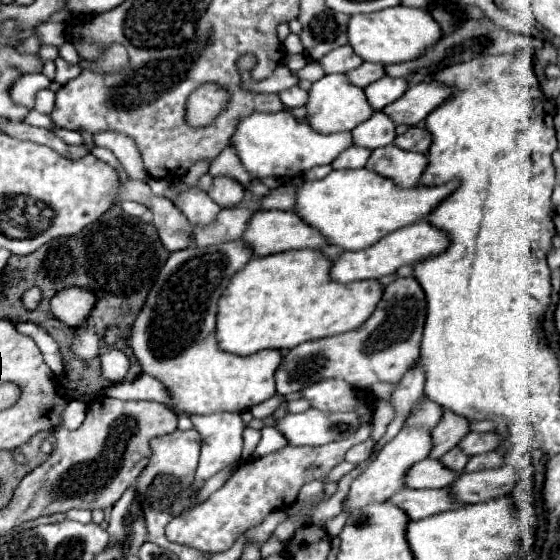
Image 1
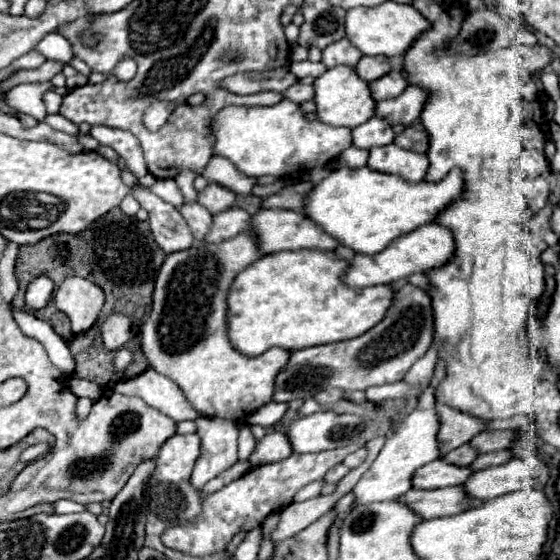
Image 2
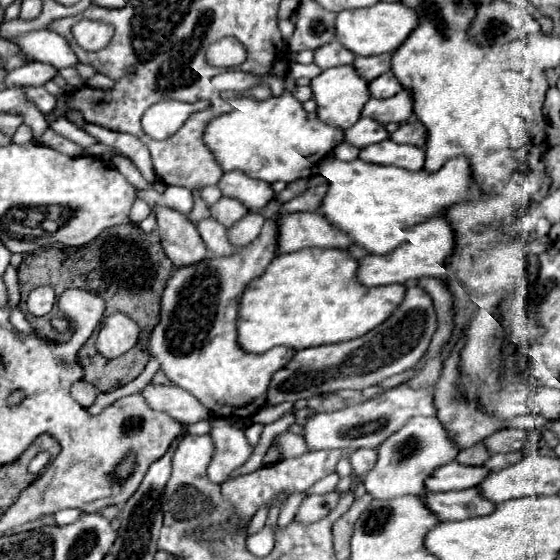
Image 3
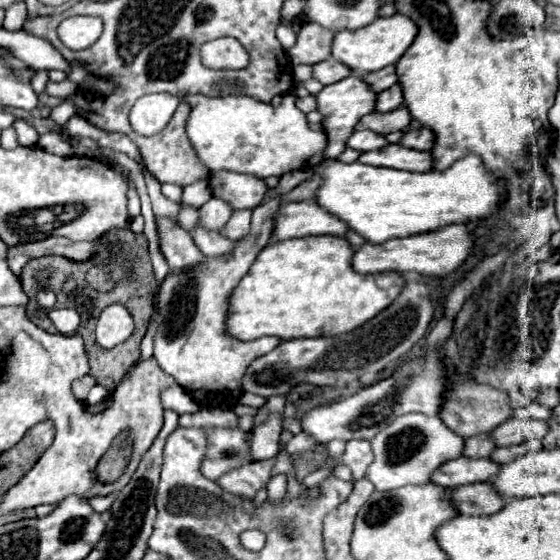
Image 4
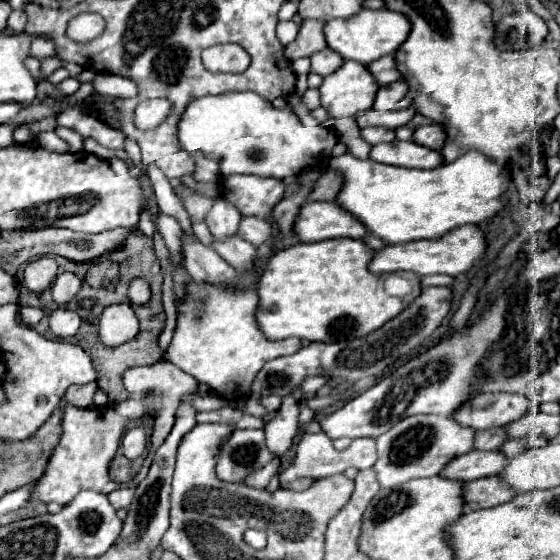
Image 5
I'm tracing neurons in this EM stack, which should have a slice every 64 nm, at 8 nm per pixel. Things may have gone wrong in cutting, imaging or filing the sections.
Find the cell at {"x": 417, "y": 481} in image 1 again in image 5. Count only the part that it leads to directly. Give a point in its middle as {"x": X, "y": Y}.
{"x": 477, "y": 465}

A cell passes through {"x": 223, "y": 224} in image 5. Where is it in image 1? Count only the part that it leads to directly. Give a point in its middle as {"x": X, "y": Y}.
{"x": 226, "y": 192}

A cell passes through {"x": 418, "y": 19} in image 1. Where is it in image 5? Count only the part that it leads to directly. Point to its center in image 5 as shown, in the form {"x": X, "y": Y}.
{"x": 370, "y": 35}

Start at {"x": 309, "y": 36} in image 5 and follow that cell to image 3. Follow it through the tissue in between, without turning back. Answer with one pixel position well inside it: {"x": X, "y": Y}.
{"x": 315, "y": 26}

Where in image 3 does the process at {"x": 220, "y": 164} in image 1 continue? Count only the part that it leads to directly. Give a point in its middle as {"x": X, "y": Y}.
{"x": 256, "y": 195}

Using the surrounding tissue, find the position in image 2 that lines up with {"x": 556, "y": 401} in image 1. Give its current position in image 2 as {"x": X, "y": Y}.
{"x": 559, "y": 404}

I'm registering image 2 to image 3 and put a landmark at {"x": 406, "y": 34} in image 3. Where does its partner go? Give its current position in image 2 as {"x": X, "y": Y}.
{"x": 409, "y": 35}

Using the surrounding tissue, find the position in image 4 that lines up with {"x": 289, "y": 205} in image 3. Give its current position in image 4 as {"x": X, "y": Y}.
{"x": 277, "y": 197}

